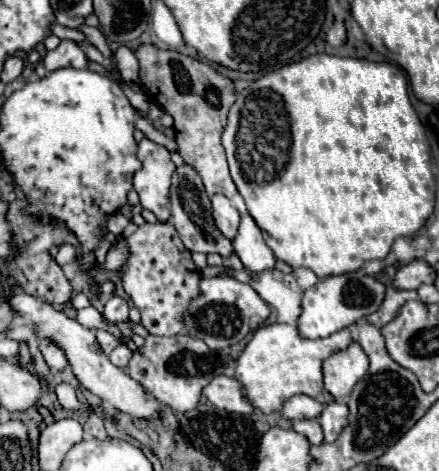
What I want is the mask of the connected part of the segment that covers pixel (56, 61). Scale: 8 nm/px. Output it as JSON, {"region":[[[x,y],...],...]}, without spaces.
{"region":[[[62,40],[60,46],[46,54],[44,66],[48,72],[72,66],[72,68],[88,68],[88,56],[86,52],[74,42],[74,40]]]}

